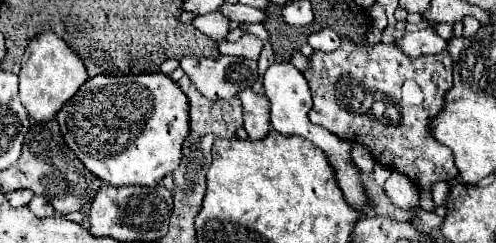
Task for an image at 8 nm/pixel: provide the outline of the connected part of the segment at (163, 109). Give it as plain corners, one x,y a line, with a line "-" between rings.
98,74
94,78
88,78
80,90
60,108
60,112
56,114
56,122
60,124
60,132
66,140
66,144
70,146
70,150
78,156
78,160
86,166
86,170
90,170
96,178
100,178
102,182
110,184
110,186
130,186
130,184
136,184
136,186
156,186
166,174
170,174
178,164
180,164
180,158
182,158
182,144
188,136
188,100
186,96
182,94
182,90
178,88
178,84
174,84
166,74
140,74
140,76
106,76
106,74

